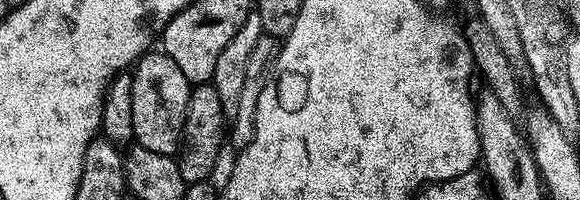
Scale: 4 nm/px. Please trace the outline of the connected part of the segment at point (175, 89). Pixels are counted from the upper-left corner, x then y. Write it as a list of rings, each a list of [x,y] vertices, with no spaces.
[[[150,51],[138,57],[131,69],[131,127],[133,141],[150,151],[174,156],[182,148],[190,83],[179,71],[175,59],[163,51]]]

